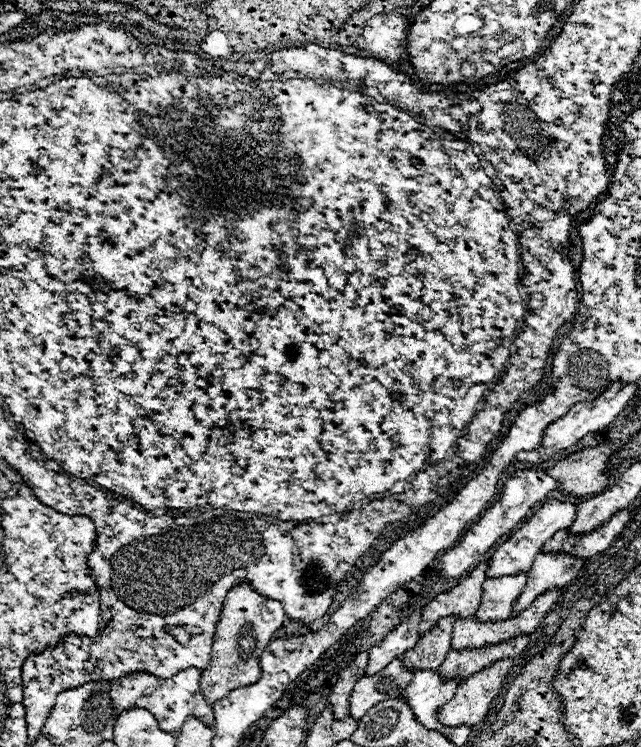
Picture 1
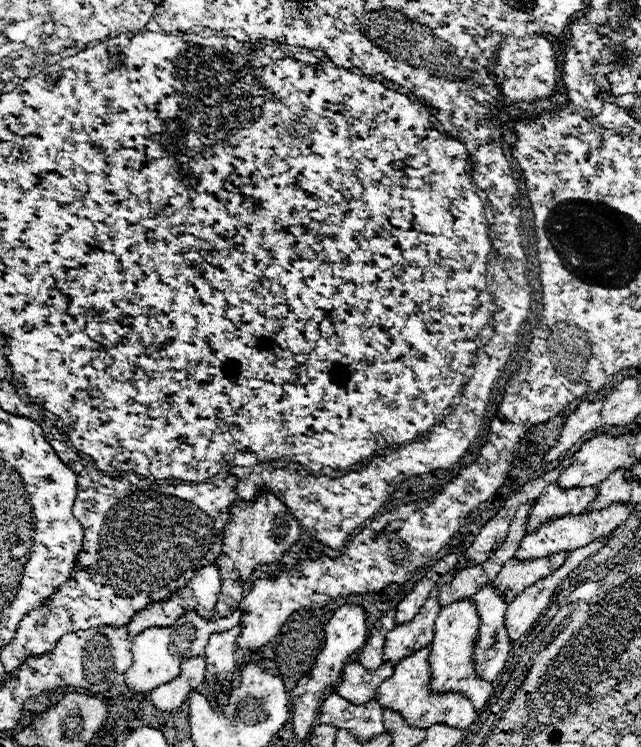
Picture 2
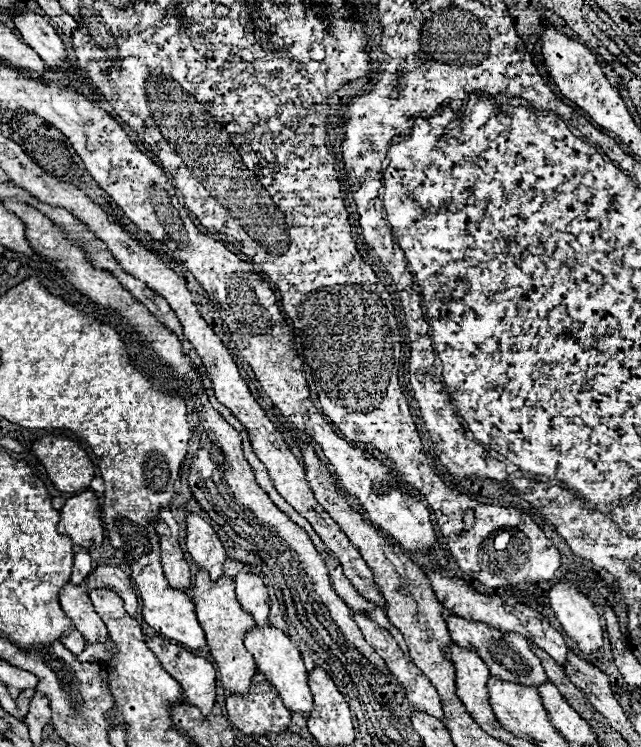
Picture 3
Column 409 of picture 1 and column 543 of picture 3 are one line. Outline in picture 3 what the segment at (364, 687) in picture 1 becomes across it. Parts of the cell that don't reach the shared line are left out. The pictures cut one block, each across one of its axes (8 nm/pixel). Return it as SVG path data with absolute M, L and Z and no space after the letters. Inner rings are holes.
M452 616L446 620L450 636L454 644L460 648L468 648L470 652L480 654L480 658L488 664L490 674L496 676L498 680L508 680L508 682L518 682L524 686L540 688L544 682L548 682L548 676L544 674L544 668L540 664L540 658L530 650L530 644L524 636L514 636L514 634L502 634L496 628L490 628L488 624L478 624L470 622L460 616Z

